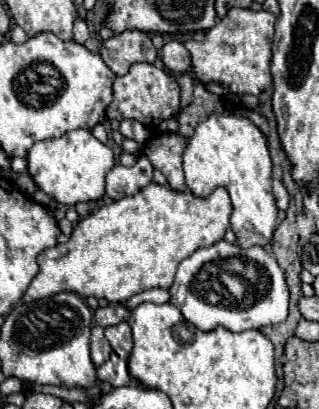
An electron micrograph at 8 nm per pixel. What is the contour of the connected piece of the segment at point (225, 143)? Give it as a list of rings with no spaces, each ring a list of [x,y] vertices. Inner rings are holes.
[[[210,114],[198,122],[184,150],[184,172],[190,192],[208,196],[216,186],[224,186],[232,198],[234,214],[230,226],[240,246],[266,246],[278,226],[278,208],[272,198],[272,160],[267,138],[246,116]]]

